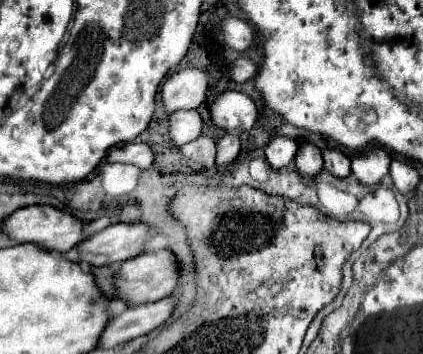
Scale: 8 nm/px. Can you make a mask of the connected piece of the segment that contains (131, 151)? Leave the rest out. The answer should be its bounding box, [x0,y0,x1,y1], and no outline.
[108,143,154,169]

